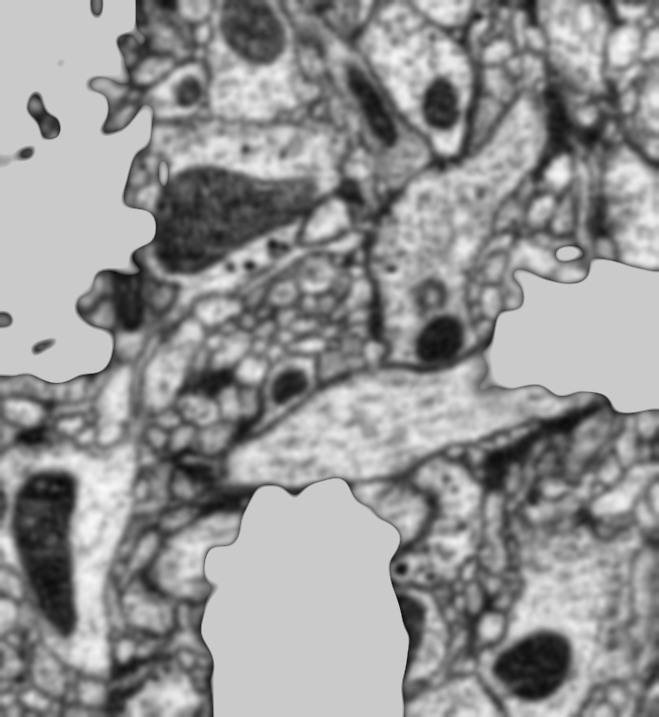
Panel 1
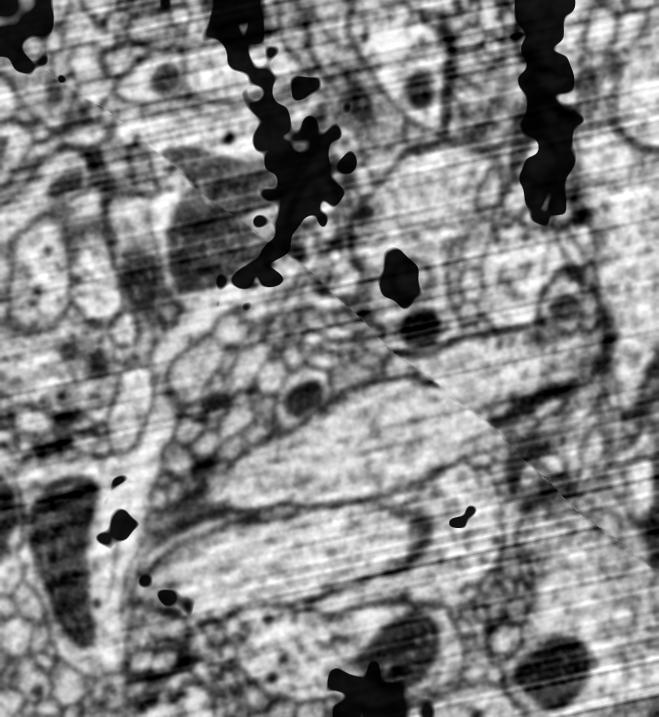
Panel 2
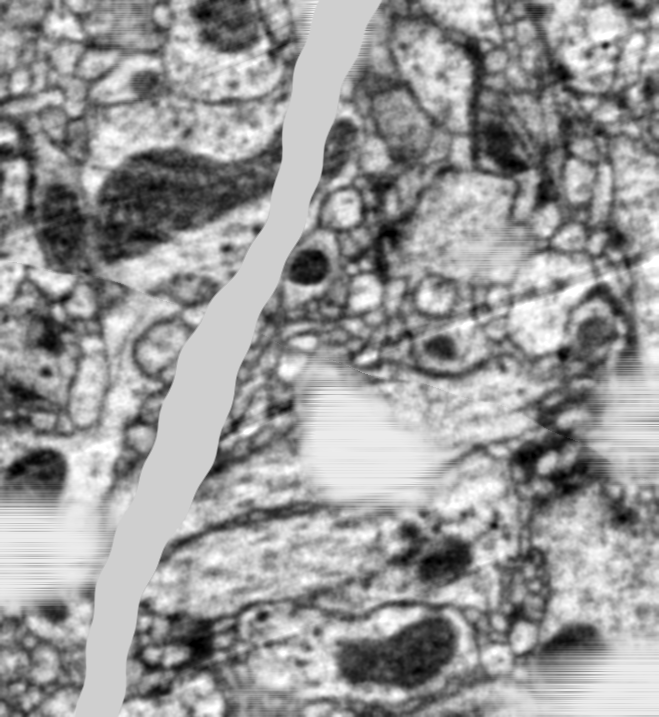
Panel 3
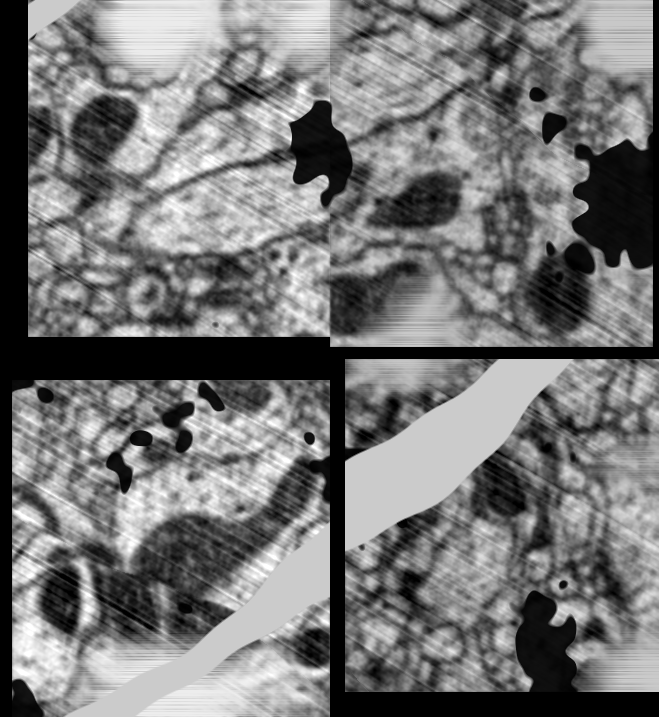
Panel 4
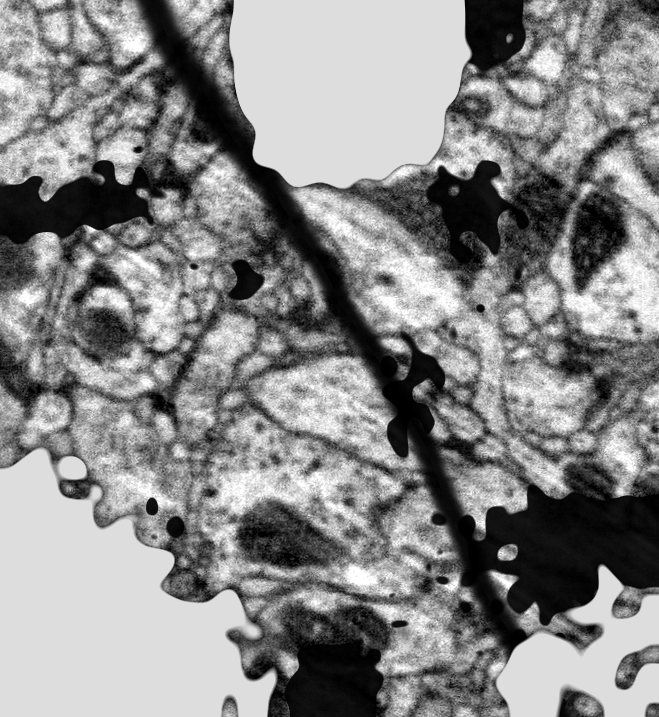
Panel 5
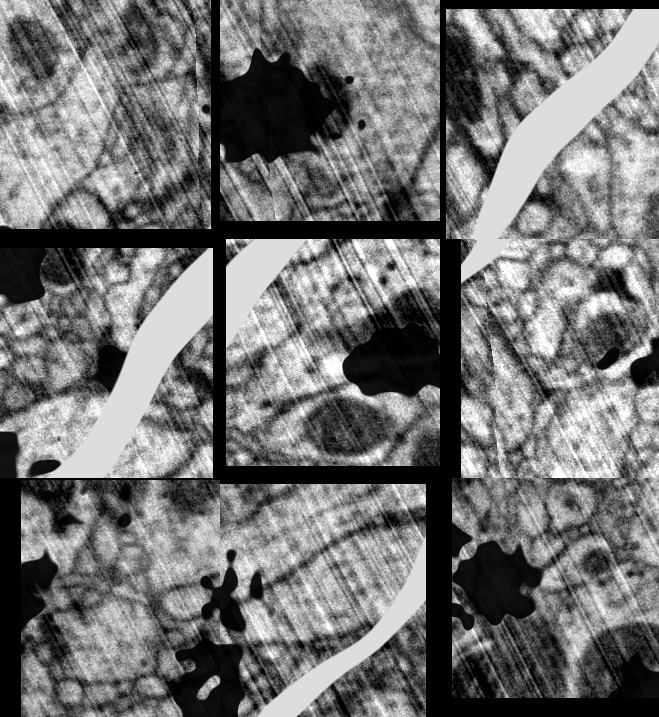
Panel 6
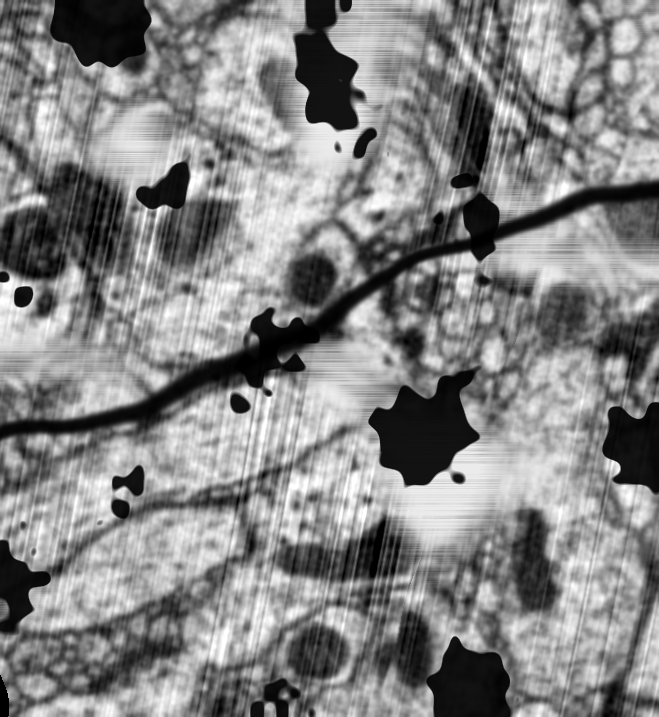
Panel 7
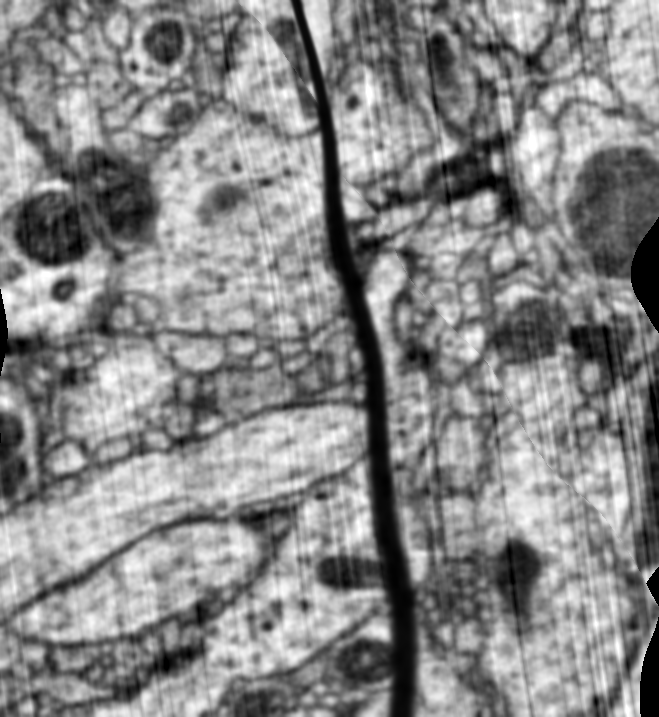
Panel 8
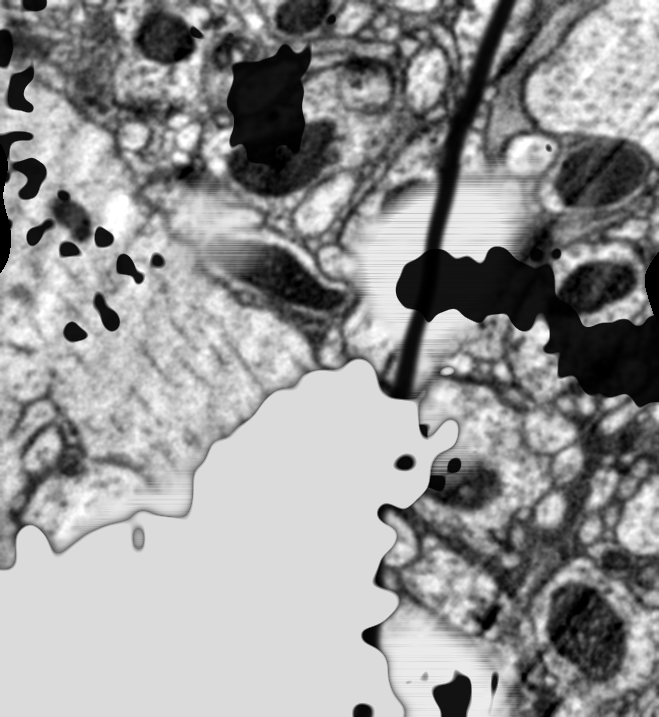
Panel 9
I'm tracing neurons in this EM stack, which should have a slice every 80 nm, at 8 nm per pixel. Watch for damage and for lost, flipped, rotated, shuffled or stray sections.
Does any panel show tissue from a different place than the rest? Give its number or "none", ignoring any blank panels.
9

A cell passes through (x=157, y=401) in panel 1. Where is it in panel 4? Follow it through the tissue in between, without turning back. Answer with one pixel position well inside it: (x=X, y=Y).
(x=245, y=9)

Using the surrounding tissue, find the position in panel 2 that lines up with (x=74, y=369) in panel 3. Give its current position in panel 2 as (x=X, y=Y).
(x=116, y=393)

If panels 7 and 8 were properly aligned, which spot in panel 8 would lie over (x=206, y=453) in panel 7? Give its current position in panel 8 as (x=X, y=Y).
(x=248, y=472)

